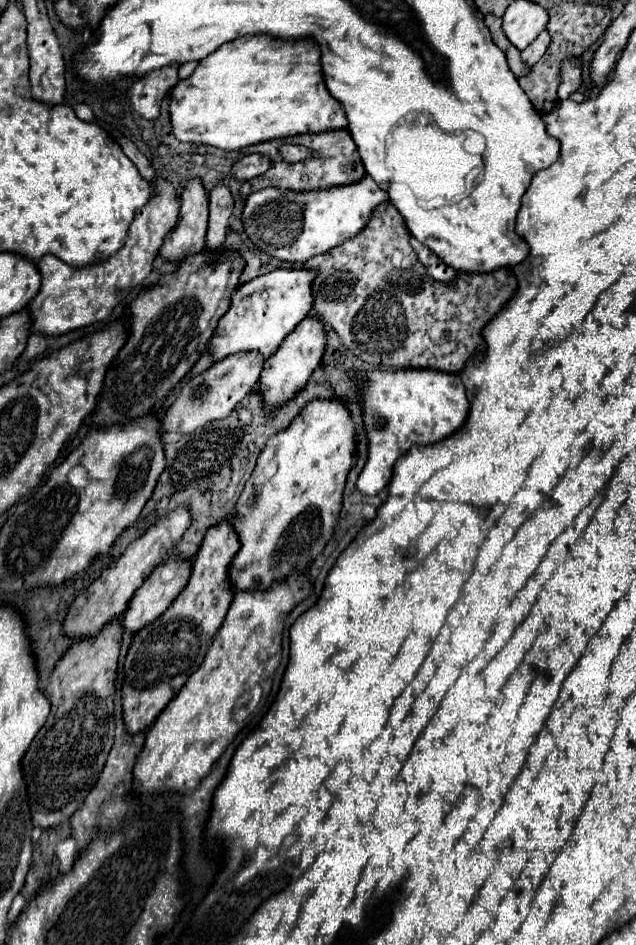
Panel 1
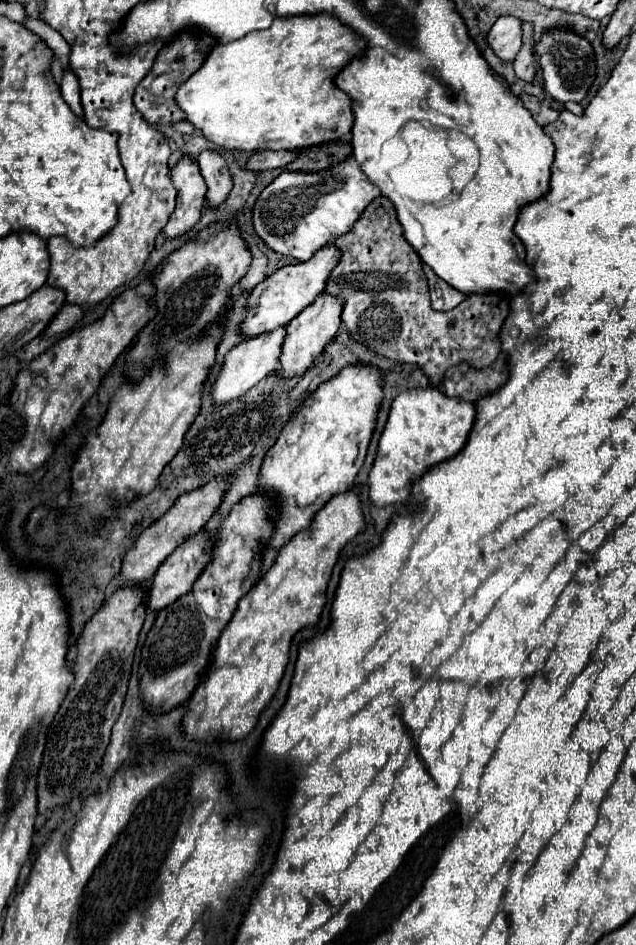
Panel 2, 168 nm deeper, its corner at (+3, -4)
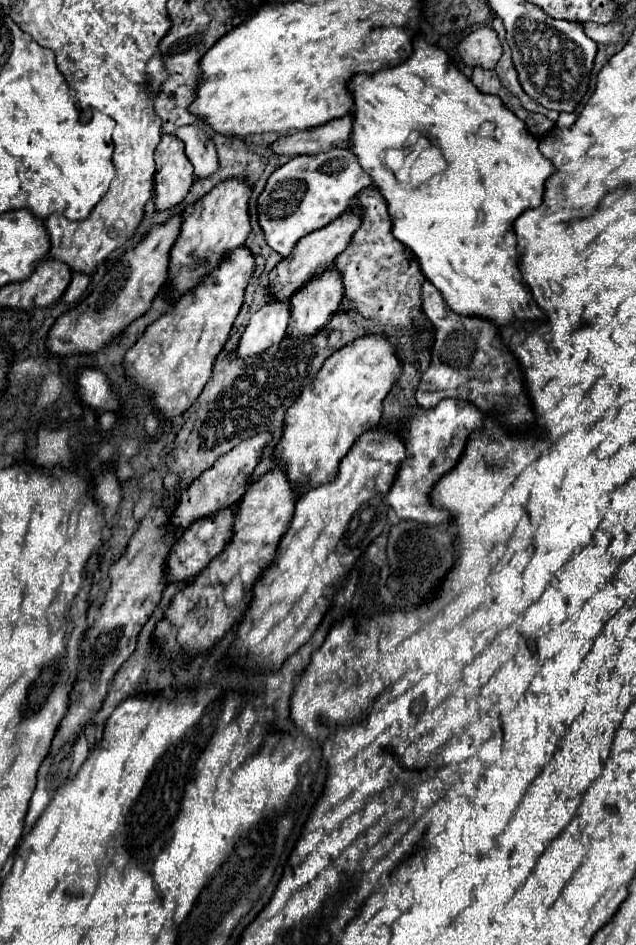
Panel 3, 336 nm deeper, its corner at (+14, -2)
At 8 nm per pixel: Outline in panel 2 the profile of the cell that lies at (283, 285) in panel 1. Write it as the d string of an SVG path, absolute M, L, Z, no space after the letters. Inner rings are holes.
M335 245L321 247L321 251L313 255L313 259L297 263L297 265L281 267L271 277L267 277L263 283L259 283L249 295L249 307L245 311L245 321L241 325L245 337L255 337L275 327L283 327L293 317L297 317L307 305L313 303L317 295L325 291L325 283L329 279L329 273L337 265L337 259L341 259L341 253L337 251Z

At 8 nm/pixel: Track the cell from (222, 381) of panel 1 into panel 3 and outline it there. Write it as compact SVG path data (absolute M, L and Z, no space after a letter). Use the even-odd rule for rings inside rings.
M272 301L266 303L260 311L256 311L250 317L250 323L246 325L236 349L234 357L256 357L264 353L270 345L276 345L284 339L288 319L290 319L290 303L288 301Z

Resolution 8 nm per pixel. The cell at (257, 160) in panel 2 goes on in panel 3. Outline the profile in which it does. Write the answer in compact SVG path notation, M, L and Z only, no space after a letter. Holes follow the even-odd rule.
M344 115L326 125L320 125L318 129L286 135L286 137L274 141L270 145L270 149L276 155L294 157L294 155L322 153L322 151L330 151L334 147L348 147L350 129L352 129L352 115Z

